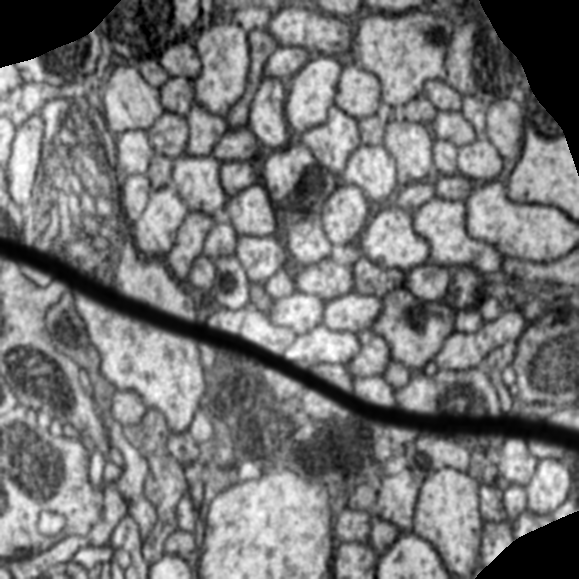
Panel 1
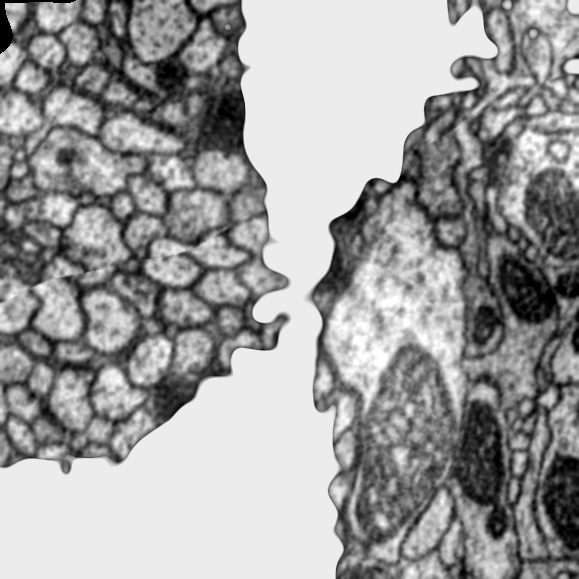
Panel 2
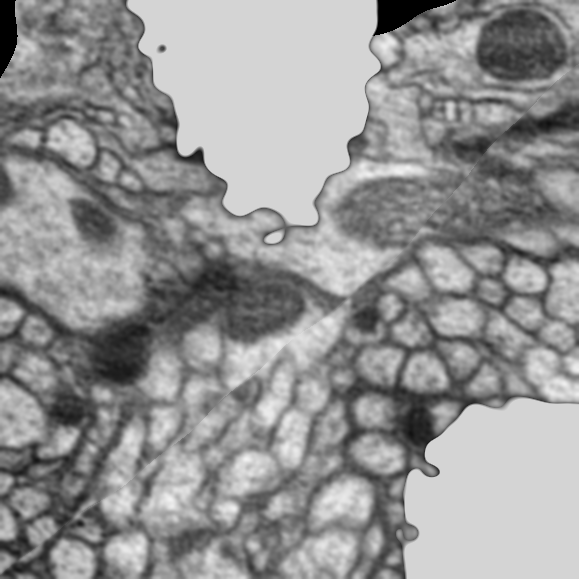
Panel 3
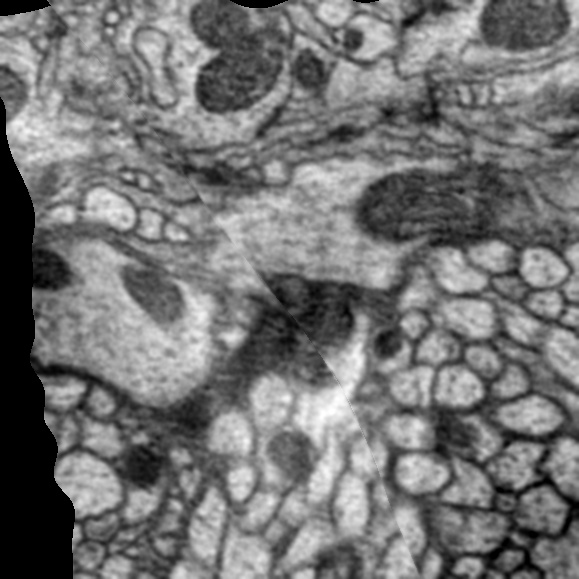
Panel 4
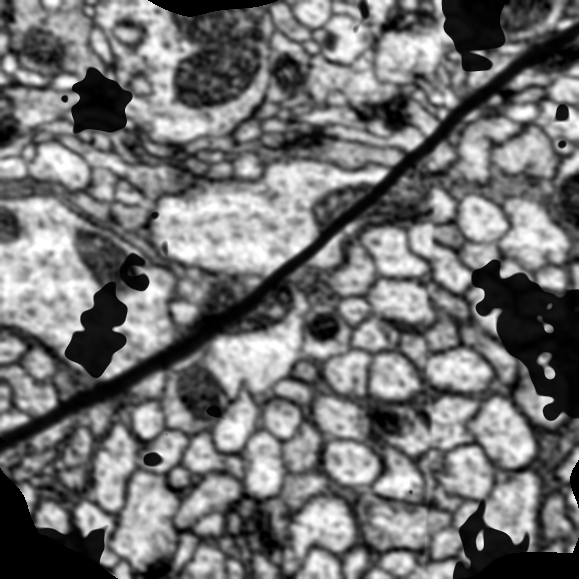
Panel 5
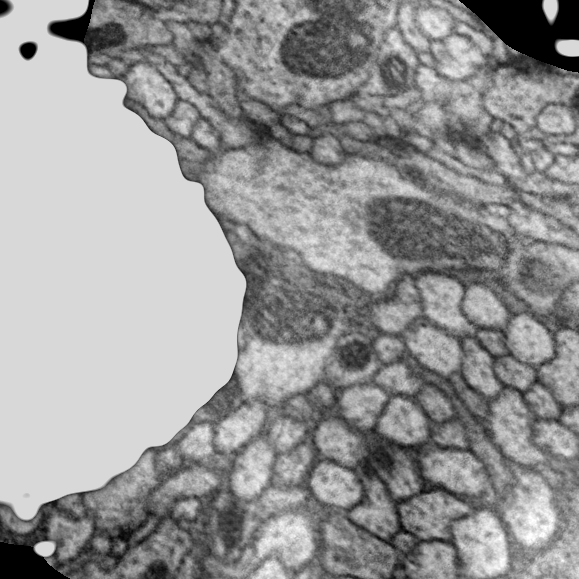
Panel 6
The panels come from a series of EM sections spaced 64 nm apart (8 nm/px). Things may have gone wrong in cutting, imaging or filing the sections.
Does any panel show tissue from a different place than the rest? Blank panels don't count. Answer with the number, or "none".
none

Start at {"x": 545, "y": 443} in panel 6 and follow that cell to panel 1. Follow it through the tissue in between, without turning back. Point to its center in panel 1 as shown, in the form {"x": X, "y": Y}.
{"x": 182, "y": 57}

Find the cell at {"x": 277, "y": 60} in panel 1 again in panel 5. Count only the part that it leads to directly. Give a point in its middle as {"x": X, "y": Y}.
{"x": 507, "y": 366}

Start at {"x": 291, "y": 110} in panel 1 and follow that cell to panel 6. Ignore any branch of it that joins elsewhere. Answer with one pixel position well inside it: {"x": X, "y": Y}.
{"x": 482, "y": 540}

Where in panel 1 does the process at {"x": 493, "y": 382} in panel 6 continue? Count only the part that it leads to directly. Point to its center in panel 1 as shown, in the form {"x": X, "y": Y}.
{"x": 205, "y": 128}

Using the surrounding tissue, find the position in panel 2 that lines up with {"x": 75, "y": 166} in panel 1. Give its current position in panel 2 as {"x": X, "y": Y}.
{"x": 389, "y": 502}

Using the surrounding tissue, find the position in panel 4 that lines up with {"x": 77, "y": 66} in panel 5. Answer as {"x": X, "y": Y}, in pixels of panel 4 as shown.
{"x": 118, "y": 110}

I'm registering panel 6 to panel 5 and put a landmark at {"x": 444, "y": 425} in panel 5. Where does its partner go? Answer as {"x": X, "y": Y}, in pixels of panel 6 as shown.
{"x": 428, "y": 516}

